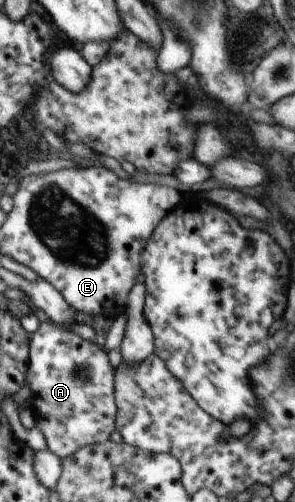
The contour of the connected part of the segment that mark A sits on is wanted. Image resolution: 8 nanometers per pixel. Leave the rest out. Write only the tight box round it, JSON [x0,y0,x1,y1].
[26,322,116,458]

